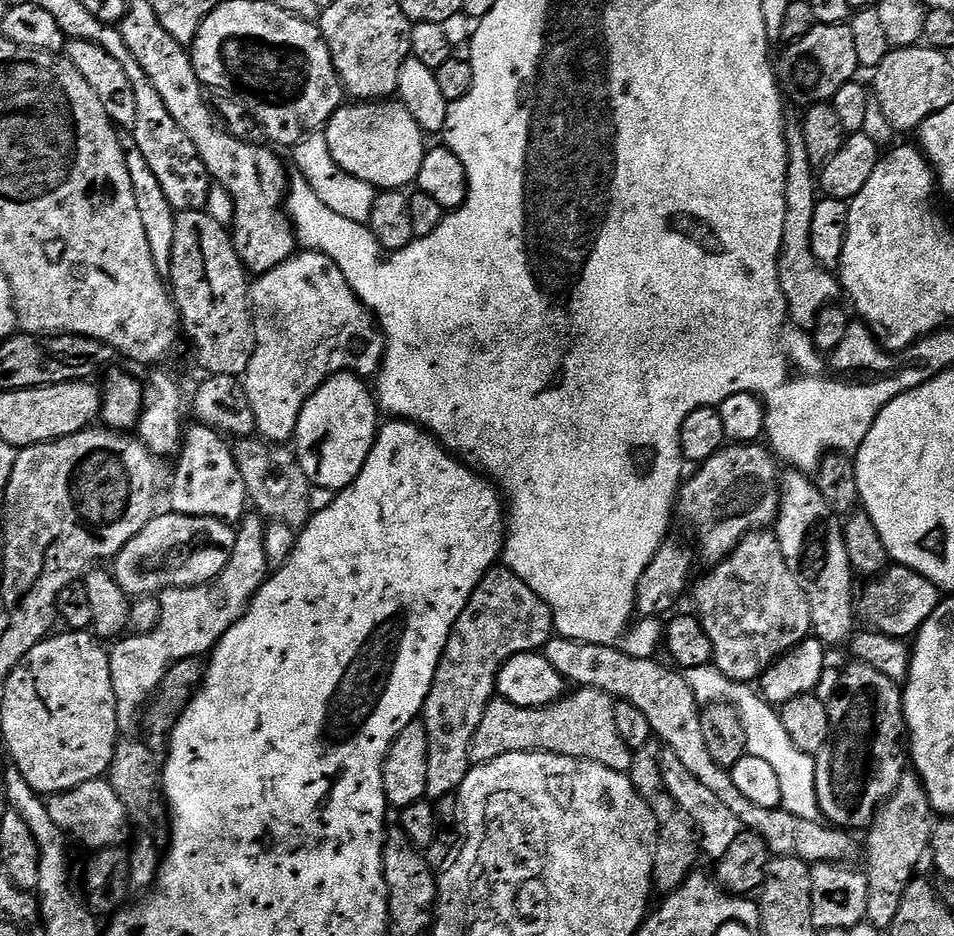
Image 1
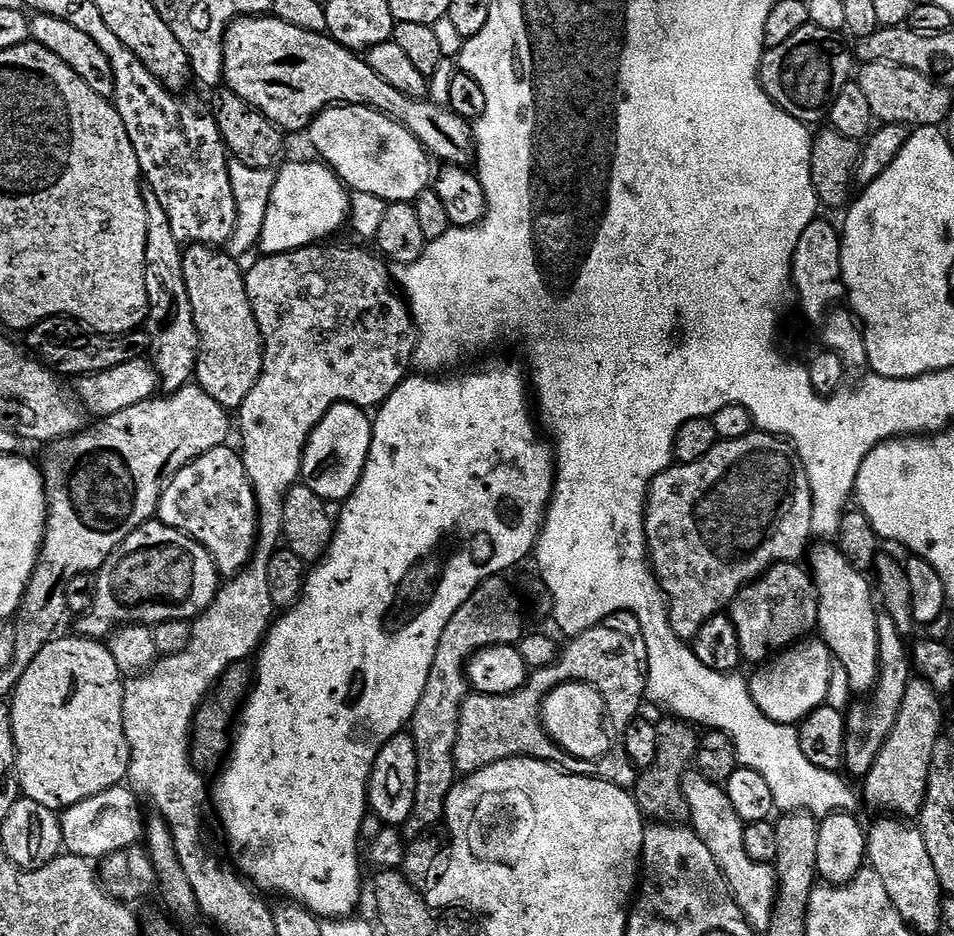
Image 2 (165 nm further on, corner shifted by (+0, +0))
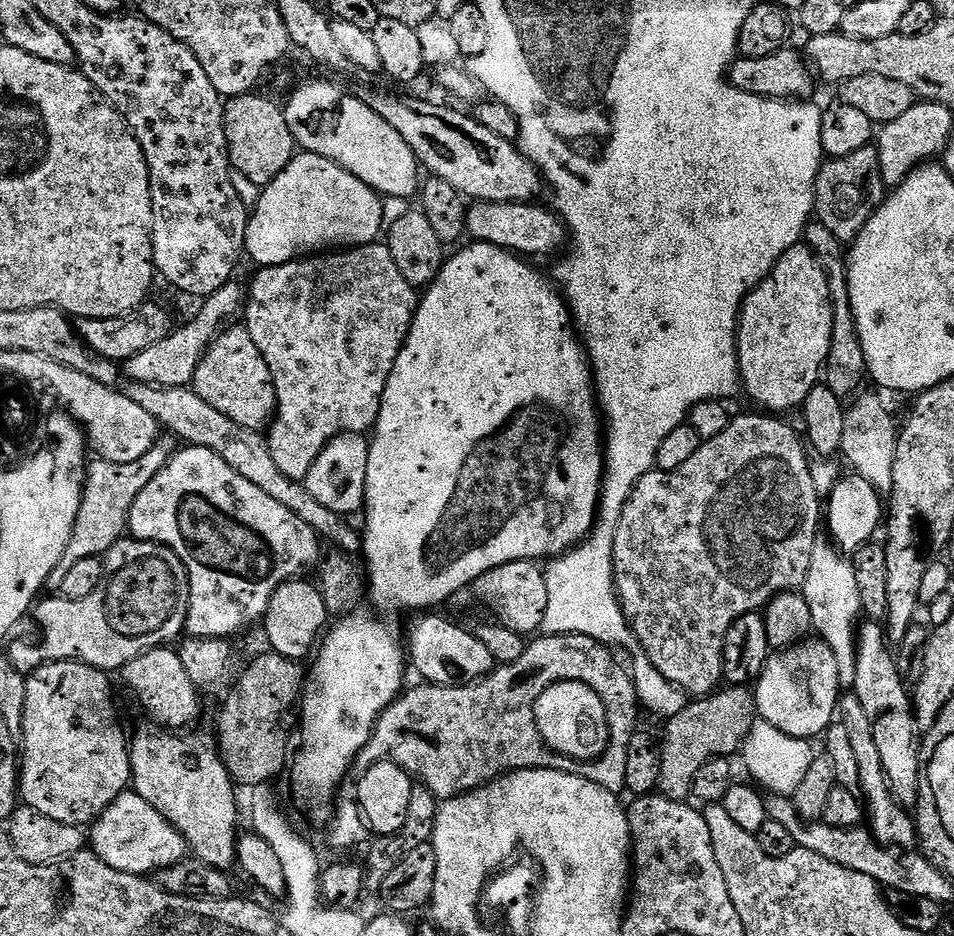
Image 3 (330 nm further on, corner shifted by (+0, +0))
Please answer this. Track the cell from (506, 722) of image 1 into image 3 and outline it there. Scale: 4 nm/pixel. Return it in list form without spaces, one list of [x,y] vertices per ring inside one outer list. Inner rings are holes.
[[[540,634],[525,643],[522,658],[493,667],[488,675],[472,684],[443,688],[427,682],[417,683],[417,688],[409,687],[397,696],[396,701],[378,718],[367,746],[356,758],[355,767],[367,770],[383,760],[394,762],[406,769],[409,776],[425,784],[440,802],[460,796],[463,792],[475,792],[483,784],[489,784],[499,776],[507,776],[509,772],[521,772],[523,768],[558,770],[586,778],[608,792],[623,793],[626,782],[626,750],[630,746],[630,738],[638,730],[636,719],[639,718],[640,712],[642,713],[642,705],[631,671],[625,665],[623,668],[619,658],[612,652],[615,651],[609,645],[597,644],[588,636]],[[563,680],[580,680],[589,684],[605,704],[609,722],[609,746],[596,760],[575,760],[556,752],[543,740],[535,724],[535,703],[538,702],[539,696],[545,688]]]

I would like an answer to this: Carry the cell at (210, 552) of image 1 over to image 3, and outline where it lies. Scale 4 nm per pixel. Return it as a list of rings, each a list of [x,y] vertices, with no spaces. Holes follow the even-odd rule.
[[[122,538],[109,552],[104,553],[102,559],[104,577],[98,590],[94,590],[90,598],[68,600],[59,594],[52,594],[49,600],[41,599],[35,605],[36,625],[33,626],[32,632],[26,633],[25,636],[17,635],[7,645],[9,648],[6,659],[19,672],[27,674],[50,662],[77,660],[86,666],[94,666],[109,674],[119,673],[124,665],[141,656],[143,652],[171,645],[172,639],[179,632],[183,633],[187,629],[190,610],[190,578],[182,558],[178,558],[174,550],[170,550],[165,544]]]

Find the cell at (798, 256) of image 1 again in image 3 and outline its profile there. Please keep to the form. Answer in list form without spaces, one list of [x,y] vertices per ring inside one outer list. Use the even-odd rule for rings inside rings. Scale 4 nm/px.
[[[867,390],[861,391],[847,405],[844,417],[846,430],[842,430],[842,446],[840,452],[848,459],[848,464],[855,475],[869,480],[877,492],[891,493],[894,486],[894,454],[898,450],[900,429],[898,420],[888,413],[888,408]]]

